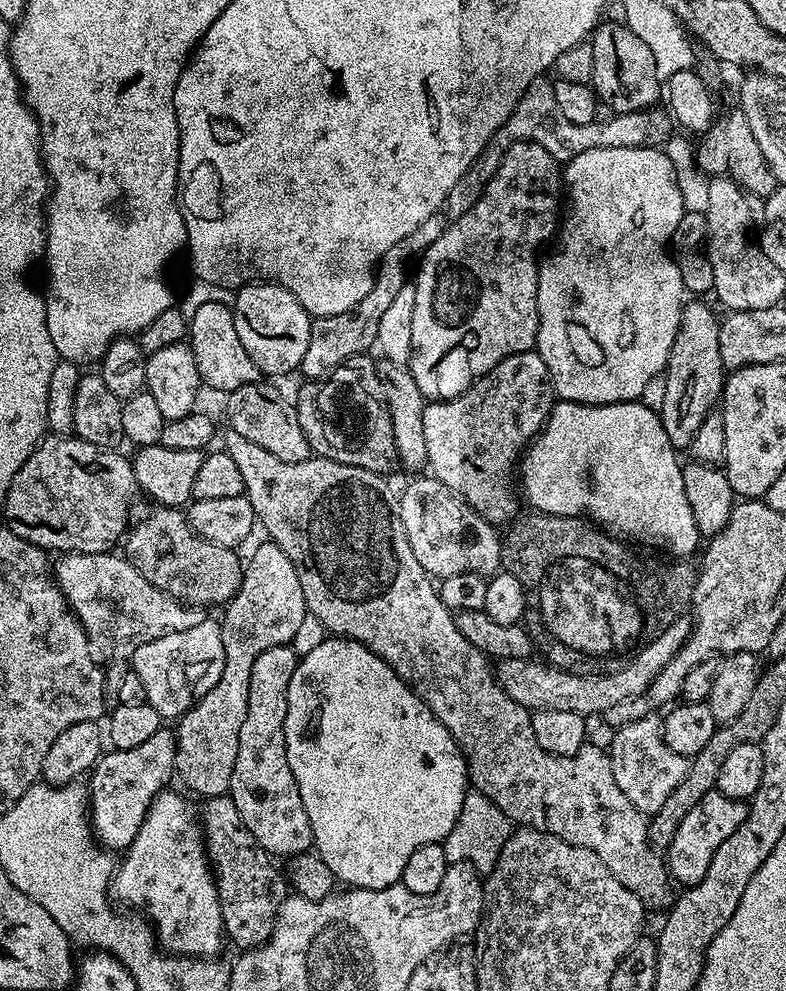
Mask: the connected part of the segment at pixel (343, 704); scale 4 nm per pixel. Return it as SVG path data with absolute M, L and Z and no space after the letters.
M333 635L326 638L310 654L299 657L294 670L294 678L290 678L288 687L288 709L284 723L286 734L286 762L290 762L290 770L294 774L294 782L298 782L298 790L302 794L302 806L306 806L306 818L310 818L310 830L314 841L315 855L320 857L326 866L335 874L337 881L348 888L369 888L382 890L391 884L400 883L400 875L406 867L410 854L418 850L418 846L438 844L444 841L454 830L454 822L458 822L458 814L462 810L464 796L470 791L468 764L460 753L460 747L454 742L450 730L434 718L434 714L416 697L398 674L378 654L374 654L364 644Z

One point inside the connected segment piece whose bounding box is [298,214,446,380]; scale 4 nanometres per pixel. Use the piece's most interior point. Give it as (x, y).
(333, 339)

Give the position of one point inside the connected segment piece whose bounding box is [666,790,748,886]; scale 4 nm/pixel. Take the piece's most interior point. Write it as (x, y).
(713, 820)

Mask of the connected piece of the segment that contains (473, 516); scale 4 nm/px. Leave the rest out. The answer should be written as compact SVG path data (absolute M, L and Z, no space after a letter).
M420 474L412 478L412 481L405 486L404 493L402 491L399 493L398 507L402 526L406 530L406 538L410 542L410 550L414 550L414 558L418 558L422 570L426 570L429 576L443 578L454 574L477 572L478 575L488 578L501 567L501 533L487 520L482 519L458 493L447 488L442 482L438 482L435 476Z

